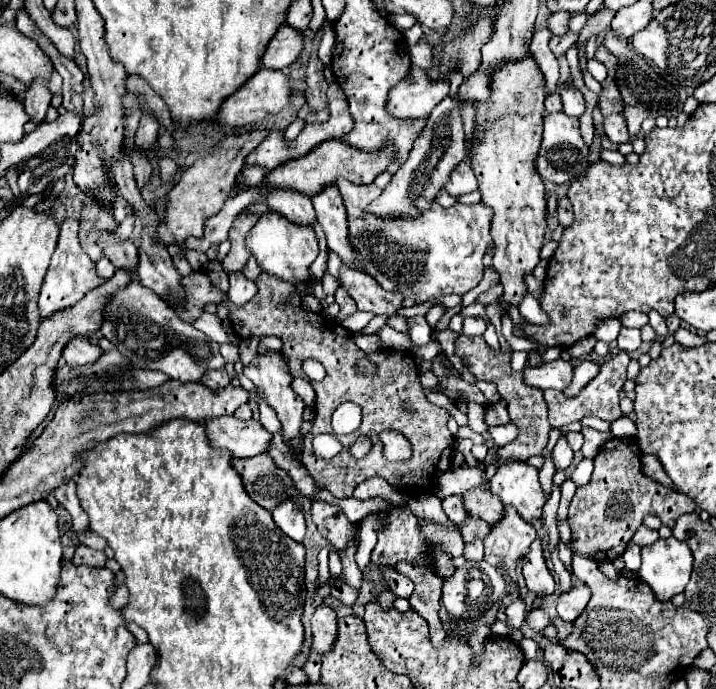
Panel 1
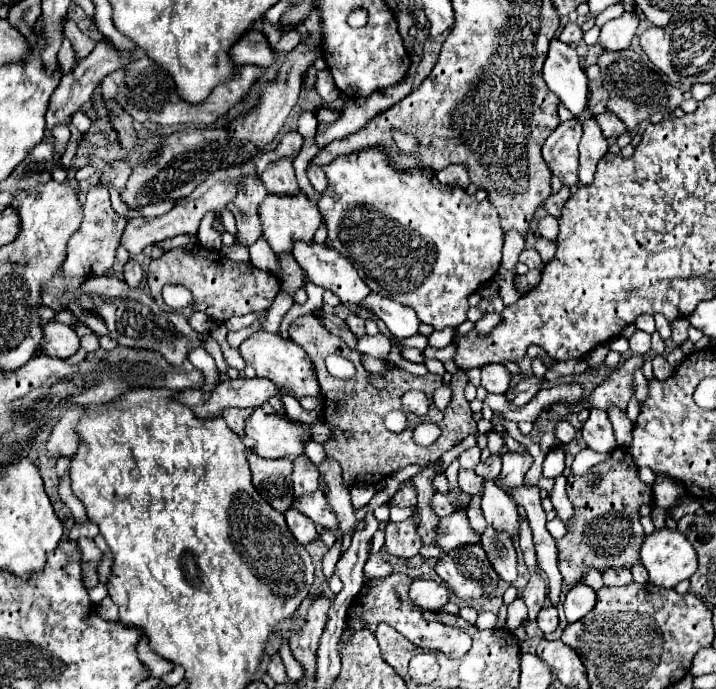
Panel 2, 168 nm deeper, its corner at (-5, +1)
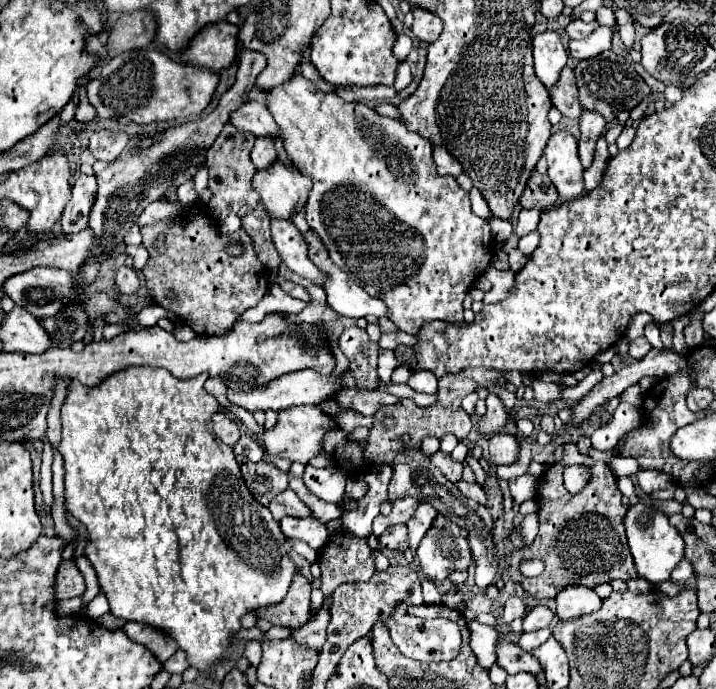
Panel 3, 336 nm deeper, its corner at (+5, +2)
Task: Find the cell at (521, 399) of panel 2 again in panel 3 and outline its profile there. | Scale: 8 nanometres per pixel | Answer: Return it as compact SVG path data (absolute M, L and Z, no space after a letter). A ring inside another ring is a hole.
M490 393L486 397L486 407L488 407L486 415L480 419L480 433L482 435L488 435L488 433L502 429L506 425L506 419L508 419L506 417L506 405L498 395Z

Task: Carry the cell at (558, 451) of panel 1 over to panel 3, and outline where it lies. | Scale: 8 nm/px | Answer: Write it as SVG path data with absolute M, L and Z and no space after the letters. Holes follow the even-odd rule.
M524 473L516 479L508 481L510 485L510 495L514 497L516 503L524 503L526 499L536 497L536 487L538 487L538 477L532 473Z

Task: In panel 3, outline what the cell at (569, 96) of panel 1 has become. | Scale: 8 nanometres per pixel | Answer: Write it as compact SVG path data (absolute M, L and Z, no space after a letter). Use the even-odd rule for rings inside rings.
M546 31L538 35L532 43L534 47L534 71L546 89L552 89L560 81L560 73L566 67L568 53L556 31Z

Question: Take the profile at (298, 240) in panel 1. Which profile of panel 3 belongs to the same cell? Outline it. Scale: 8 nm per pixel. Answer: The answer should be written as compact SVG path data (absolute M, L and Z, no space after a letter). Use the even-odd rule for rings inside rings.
M276 161L270 171L256 171L252 187L260 195L262 209L272 219L292 219L294 213L304 209L312 183L300 171L290 171Z

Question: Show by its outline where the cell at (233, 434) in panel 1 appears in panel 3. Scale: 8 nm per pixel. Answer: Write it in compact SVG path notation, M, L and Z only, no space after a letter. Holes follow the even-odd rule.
M298 405L298 407L288 407L288 409L278 411L276 425L272 429L262 427L264 433L262 435L252 433L252 437L262 447L262 451L266 451L268 455L276 455L276 457L282 457L282 459L288 459L288 461L298 461L298 463L306 465L314 455L318 455L322 451L322 447L320 447L322 437L332 427L336 427L336 419L328 417L320 407Z

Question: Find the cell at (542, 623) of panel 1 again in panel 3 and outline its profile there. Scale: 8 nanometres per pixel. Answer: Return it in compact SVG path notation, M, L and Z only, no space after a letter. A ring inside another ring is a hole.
M536 605L530 609L530 613L524 617L524 631L538 631L552 623L554 613L546 605Z

